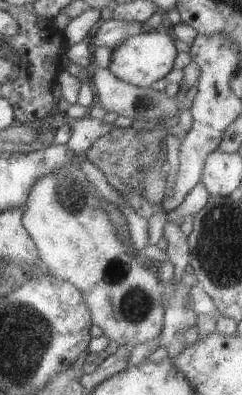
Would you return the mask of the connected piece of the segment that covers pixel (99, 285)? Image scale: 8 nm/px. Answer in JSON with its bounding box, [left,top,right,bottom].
[21,163,164,347]

